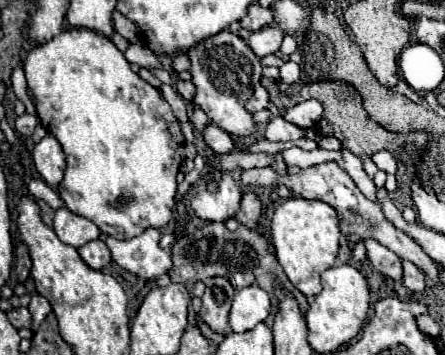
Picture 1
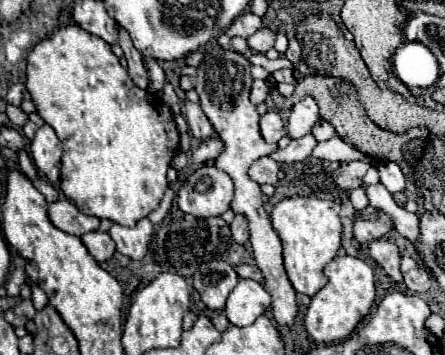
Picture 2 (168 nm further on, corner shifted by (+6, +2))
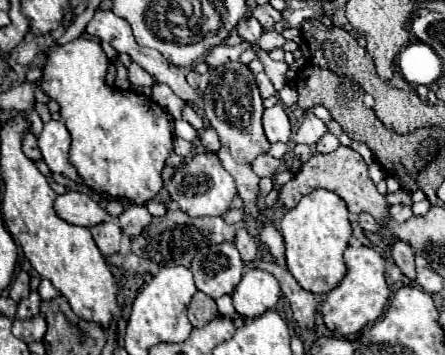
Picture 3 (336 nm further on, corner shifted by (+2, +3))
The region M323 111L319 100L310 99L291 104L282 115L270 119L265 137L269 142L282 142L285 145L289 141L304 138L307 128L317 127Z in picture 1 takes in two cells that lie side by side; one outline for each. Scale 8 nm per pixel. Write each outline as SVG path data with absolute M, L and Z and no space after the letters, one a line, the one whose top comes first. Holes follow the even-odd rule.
M310 99L298 104L291 104L286 111L284 111L283 115L287 122L307 129L317 127L323 111L323 106L319 100Z
M282 114L270 119L266 125L265 137L269 142L282 142L287 145L289 141L304 138L305 134L307 134L306 128L287 122Z

